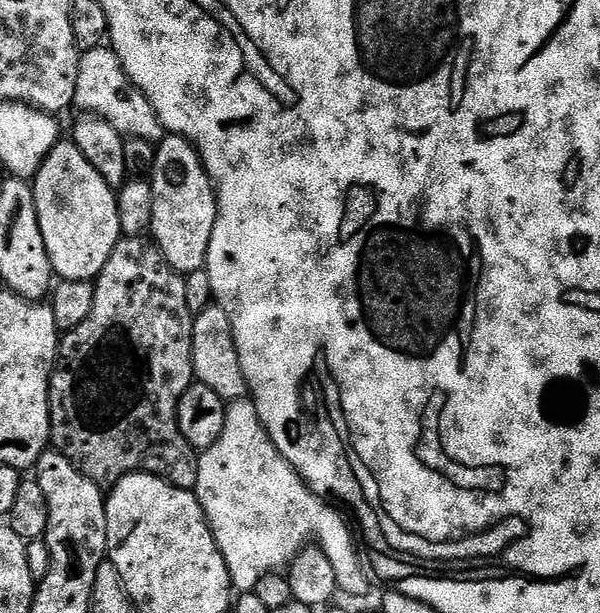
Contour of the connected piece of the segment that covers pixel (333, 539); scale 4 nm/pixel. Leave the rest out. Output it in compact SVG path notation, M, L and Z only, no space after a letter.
M246 399L244 401L230 401L230 402L228 402L227 408L225 410L225 426L223 427L223 435L219 435L219 439L217 440L217 442L215 444L213 444L213 446L211 448L204 450L204 452L202 452L200 454L200 456L198 456L197 466L199 467L199 479L197 480L197 488L196 488L195 492L196 492L197 498L199 499L199 503L203 507L203 511L205 512L205 518L207 519L207 523L209 524L209 526L211 527L211 531L213 532L213 538L215 539L215 543L219 547L219 551L221 552L221 554L223 555L223 559L227 563L227 571L229 572L229 580L232 581L234 590L240 591L241 593L254 592L254 590L256 590L257 584L259 582L261 582L262 578L276 574L278 571L288 570L289 566L293 564L294 558L297 557L297 554L301 551L301 549L303 549L306 546L307 542L310 542L307 540L312 538L313 540L315 540L312 542L315 542L320 547L320 549L322 549L324 551L324 553L327 555L327 559L331 559L331 563L335 567L335 575L337 576L337 580L338 580L338 582L343 583L344 592L346 589L346 591L349 592L351 596L361 597L364 595L365 592L368 591L369 577L367 574L364 573L363 570L361 570L361 561L359 558L357 558L356 547L353 546L354 530L351 528L351 525L350 525L351 530L349 530L348 523L345 522L344 519L341 518L340 515L337 514L336 511L333 510L332 507L328 505L328 504L330 504L330 502L328 500L325 500L325 499L318 497L316 493L313 493L309 489L308 485L306 485L305 480L303 480L303 478L301 478L300 475L291 467L291 463L287 463L287 459L283 459L283 455L281 454L281 452L279 450L277 450L277 448L275 447L275 443L271 439L271 435L265 429L264 423L261 422L261 416L257 413L257 406L253 404L252 400Z

